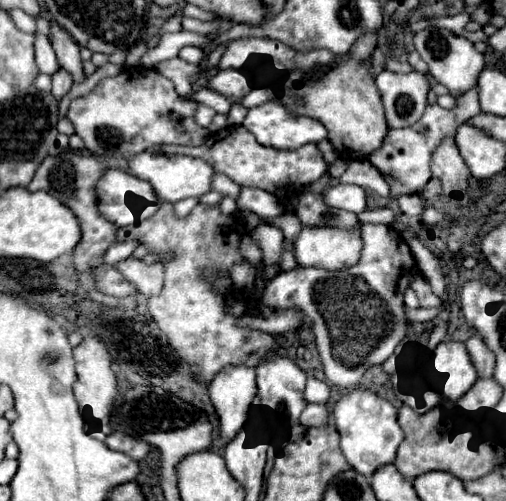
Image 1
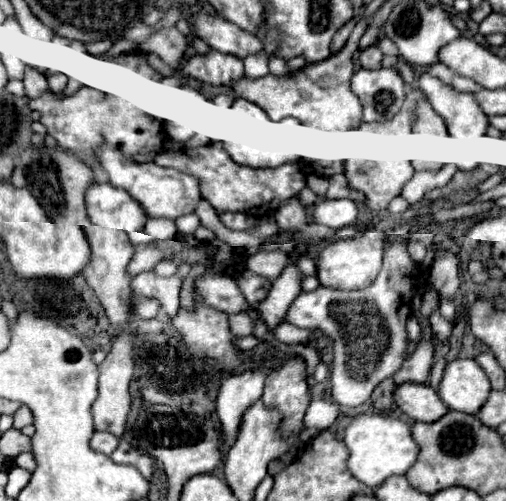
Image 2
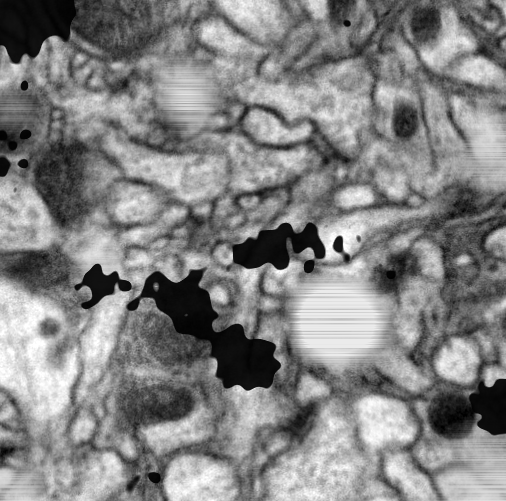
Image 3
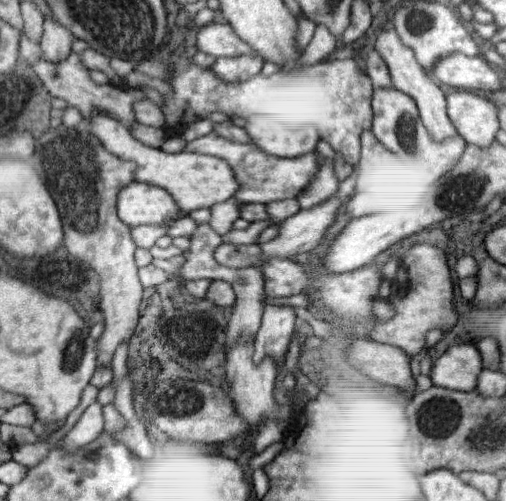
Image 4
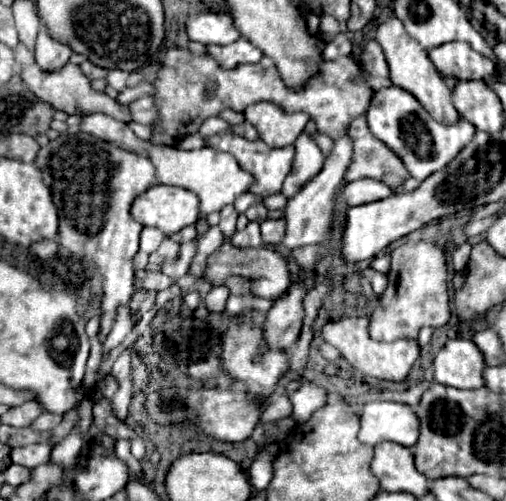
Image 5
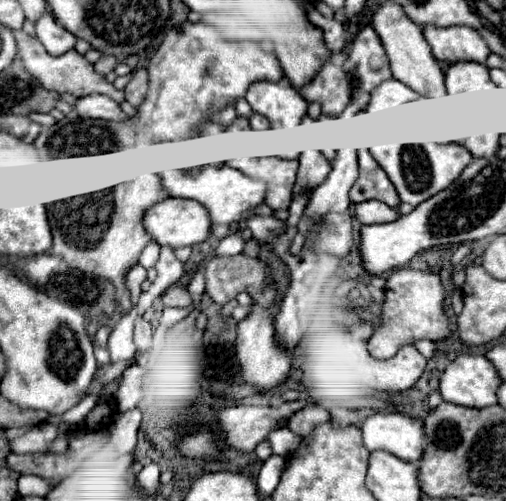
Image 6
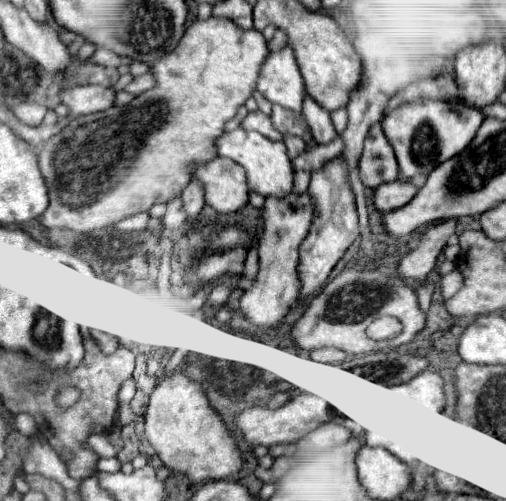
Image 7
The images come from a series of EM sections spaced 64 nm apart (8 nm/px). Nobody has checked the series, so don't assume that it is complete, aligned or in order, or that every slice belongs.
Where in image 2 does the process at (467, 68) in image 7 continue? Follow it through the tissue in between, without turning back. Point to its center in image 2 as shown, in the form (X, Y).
(466, 124)

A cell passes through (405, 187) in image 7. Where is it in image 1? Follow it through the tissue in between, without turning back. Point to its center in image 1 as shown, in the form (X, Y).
(345, 198)

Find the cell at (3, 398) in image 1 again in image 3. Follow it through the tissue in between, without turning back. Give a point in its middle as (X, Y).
(7, 413)

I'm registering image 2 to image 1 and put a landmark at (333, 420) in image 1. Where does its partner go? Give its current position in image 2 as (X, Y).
(339, 439)

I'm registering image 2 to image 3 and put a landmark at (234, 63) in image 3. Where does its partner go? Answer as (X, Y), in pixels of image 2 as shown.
(223, 53)

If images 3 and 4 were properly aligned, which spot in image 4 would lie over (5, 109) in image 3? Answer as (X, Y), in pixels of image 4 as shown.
(4, 96)

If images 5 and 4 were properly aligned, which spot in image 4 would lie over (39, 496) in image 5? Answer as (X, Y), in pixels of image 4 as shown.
(43, 494)

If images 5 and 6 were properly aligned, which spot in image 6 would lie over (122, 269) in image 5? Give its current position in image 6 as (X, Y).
(124, 285)

